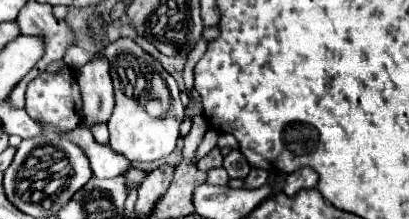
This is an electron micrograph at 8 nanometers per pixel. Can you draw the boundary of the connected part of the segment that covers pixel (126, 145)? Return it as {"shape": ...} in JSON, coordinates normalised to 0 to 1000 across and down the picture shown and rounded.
{"shape":[[[289,178],[289,187],[279,187],[279,196],[269,196],[269,205],[259,215],[259,260],[269,269],[269,288],[279,288],[279,260],[289,260],[289,251],[298,251],[298,242],[318,242],[318,251],[337,260],[342,279],[362,288],[367,306],[386,315],[386,342],[396,342],[396,361],[406,370],[406,388],[411,388],[411,406],[416,406],[416,425],[421,425],[421,489],[416,489],[416,516],[411,516],[401,543],[372,543],[333,452],[303,434],[298,379],[293,379],[293,361],[289,361],[289,333],[284,333],[284,306],[274,297],[269,342],[274,342],[274,370],[279,370],[279,452],[284,452],[284,479],[279,479],[274,534],[269,534],[269,553],[264,553],[269,671],[279,671],[279,689],[308,708],[308,717],[313,717],[318,735],[328,735],[328,744],[333,744],[333,735],[357,744],[357,735],[401,726],[401,717],[411,717],[411,708],[425,689],[430,644],[435,644],[435,626],[440,626],[440,571],[445,571],[445,553],[450,553],[450,479],[445,479],[445,461],[440,461],[435,379],[430,379],[430,361],[425,361],[416,333],[406,333],[406,324],[396,315],[396,297],[391,297],[381,269],[372,269],[357,233],[347,233],[328,187],[318,187],[318,178]]]}

